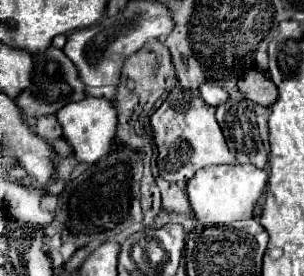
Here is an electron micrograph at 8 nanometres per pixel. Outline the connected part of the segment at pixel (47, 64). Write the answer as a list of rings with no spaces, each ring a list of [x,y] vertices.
[[[48,47],[46,51],[34,55],[34,75],[32,75],[32,85],[24,89],[16,101],[20,107],[22,115],[26,117],[42,117],[42,115],[52,115],[58,107],[64,107],[66,103],[84,99],[84,83],[78,77],[78,71],[70,63],[70,59],[62,53],[62,49]]]

